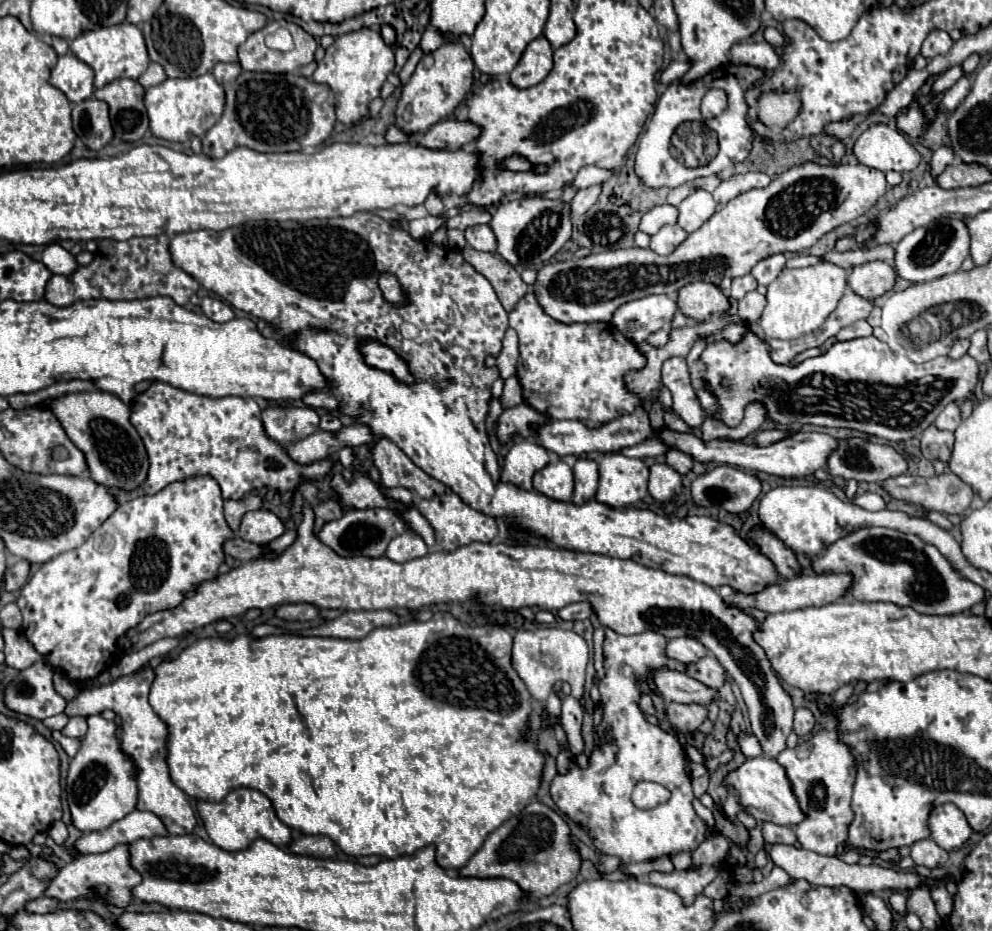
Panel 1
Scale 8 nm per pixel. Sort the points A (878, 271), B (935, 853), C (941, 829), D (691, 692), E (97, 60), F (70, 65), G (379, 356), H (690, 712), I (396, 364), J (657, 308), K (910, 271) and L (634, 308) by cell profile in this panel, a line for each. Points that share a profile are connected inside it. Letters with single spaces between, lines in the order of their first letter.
A
B
C
D
E
F
G I
H
J L
K

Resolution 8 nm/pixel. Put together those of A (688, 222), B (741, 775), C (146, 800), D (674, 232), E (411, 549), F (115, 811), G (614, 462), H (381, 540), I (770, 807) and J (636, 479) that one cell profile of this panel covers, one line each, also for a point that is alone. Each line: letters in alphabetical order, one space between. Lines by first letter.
A
B I
C
D
E
F
G J
H

